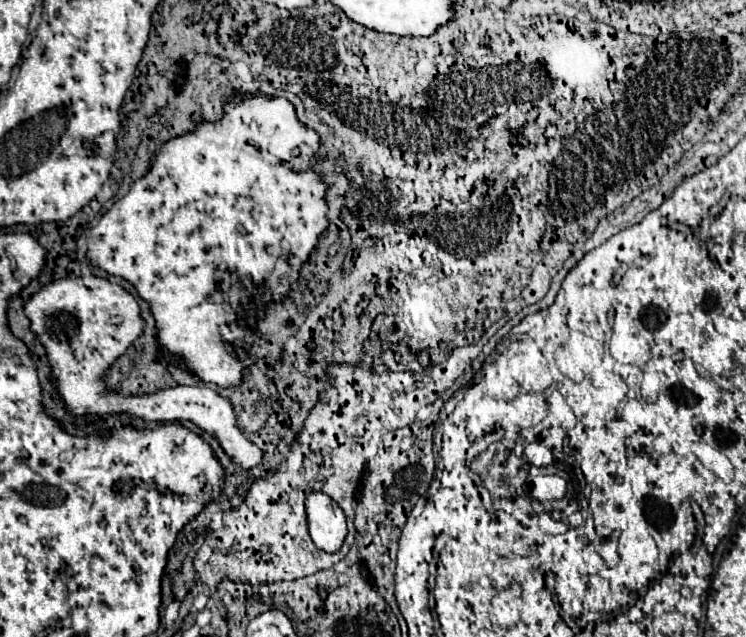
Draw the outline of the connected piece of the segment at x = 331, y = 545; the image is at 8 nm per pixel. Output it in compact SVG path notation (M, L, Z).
M314 490L306 496L306 520L314 544L324 552L340 550L346 538L346 516L336 500Z

